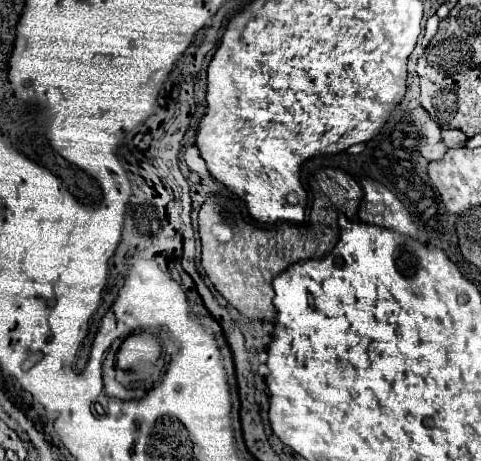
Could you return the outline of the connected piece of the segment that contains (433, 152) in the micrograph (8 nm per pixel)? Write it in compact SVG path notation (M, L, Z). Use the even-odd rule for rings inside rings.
M440 141L440 143L436 143L436 145L424 145L420 153L422 153L422 157L428 159L428 161L440 161L446 151L448 151L446 145Z

